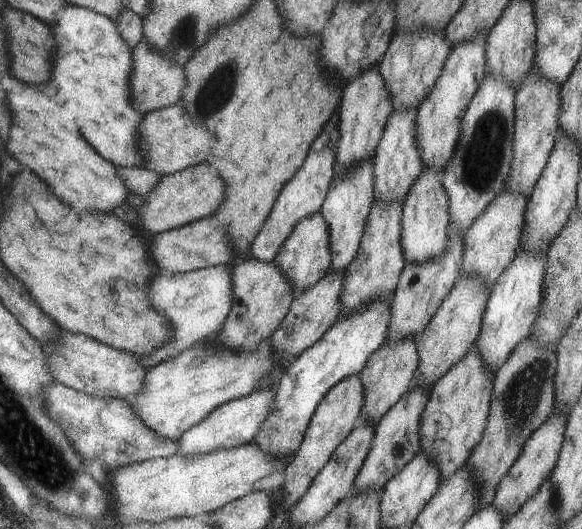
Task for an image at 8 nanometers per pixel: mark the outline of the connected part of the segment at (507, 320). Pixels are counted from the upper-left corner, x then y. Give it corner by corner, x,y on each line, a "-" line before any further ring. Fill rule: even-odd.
520,248
514,260
502,271
491,286
483,308
480,332
475,338
475,348
488,371
497,371
510,356
515,345
526,339
541,301
541,286
545,271
544,253
525,253

